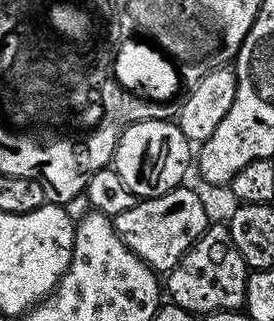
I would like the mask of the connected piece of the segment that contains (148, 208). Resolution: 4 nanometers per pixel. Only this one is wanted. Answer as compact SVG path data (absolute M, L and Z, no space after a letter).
M181 186L161 196L149 196L137 199L130 210L114 217L116 233L122 242L140 260L152 267L157 274L167 274L186 254L186 250L206 229L209 221L195 187Z

